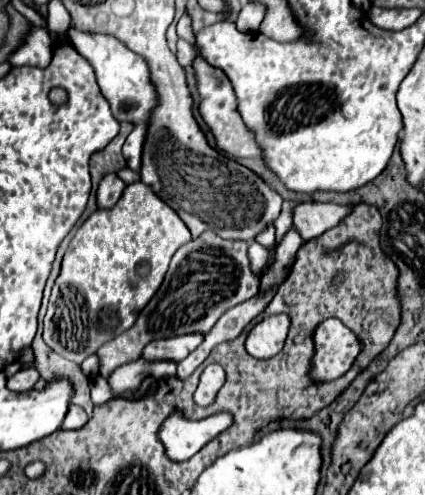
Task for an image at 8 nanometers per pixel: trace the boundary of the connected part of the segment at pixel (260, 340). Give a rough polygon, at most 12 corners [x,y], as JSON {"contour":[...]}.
{"contour":[[285,313],[249,332],[245,348],[257,359],[282,351],[290,329]]}

